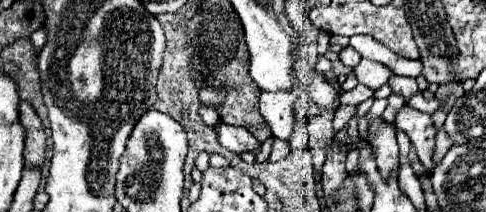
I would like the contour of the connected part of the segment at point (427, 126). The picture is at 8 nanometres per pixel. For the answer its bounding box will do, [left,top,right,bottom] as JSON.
[395,106,437,172]

